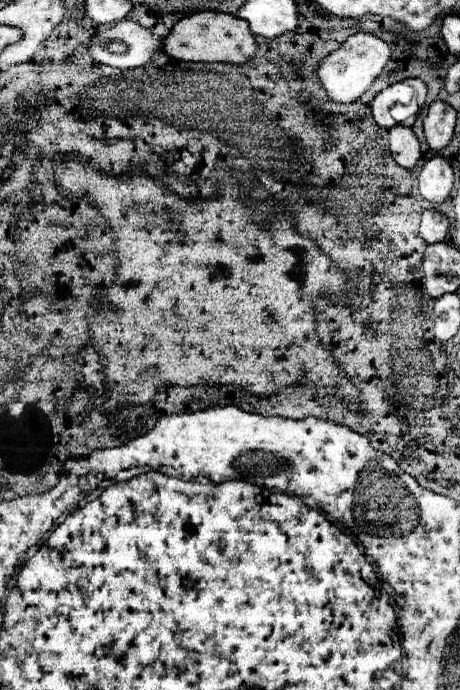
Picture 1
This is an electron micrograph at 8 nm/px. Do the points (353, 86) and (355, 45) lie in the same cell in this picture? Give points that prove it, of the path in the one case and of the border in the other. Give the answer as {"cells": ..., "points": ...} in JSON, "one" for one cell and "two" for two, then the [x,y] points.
{"cells":"one","points":[[355,66]]}

